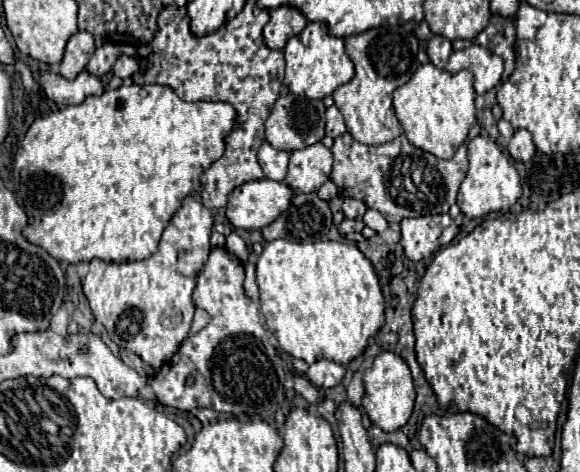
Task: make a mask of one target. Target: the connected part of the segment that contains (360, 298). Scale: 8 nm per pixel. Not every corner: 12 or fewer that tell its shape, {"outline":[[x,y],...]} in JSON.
{"outline":[[273,240],[256,262],[281,350],[349,364],[383,326],[348,241]]}

